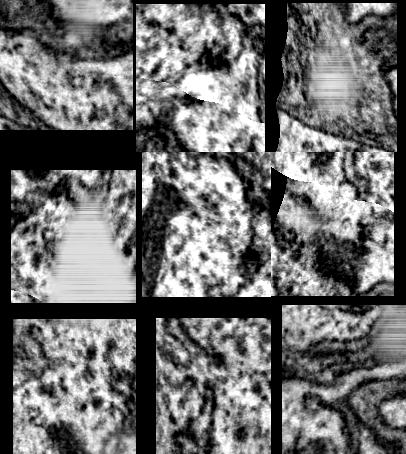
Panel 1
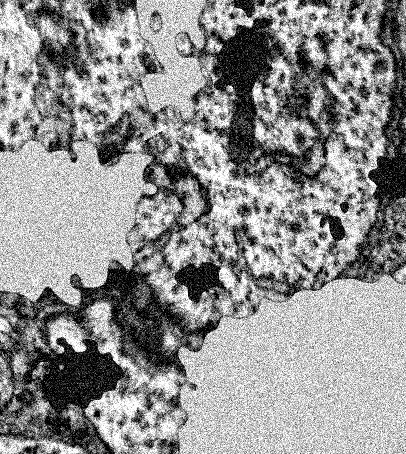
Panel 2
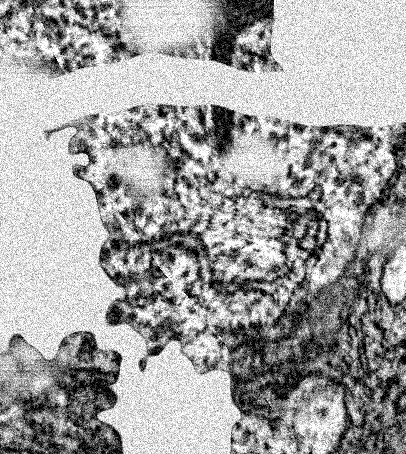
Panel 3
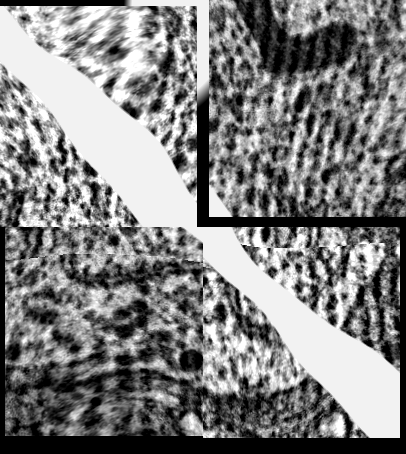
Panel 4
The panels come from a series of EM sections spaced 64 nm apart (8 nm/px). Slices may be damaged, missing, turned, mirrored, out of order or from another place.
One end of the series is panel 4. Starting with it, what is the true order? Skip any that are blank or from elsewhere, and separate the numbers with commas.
4, 3, 1, 2

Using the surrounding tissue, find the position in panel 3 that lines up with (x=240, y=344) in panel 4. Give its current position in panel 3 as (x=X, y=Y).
(x=214, y=312)

